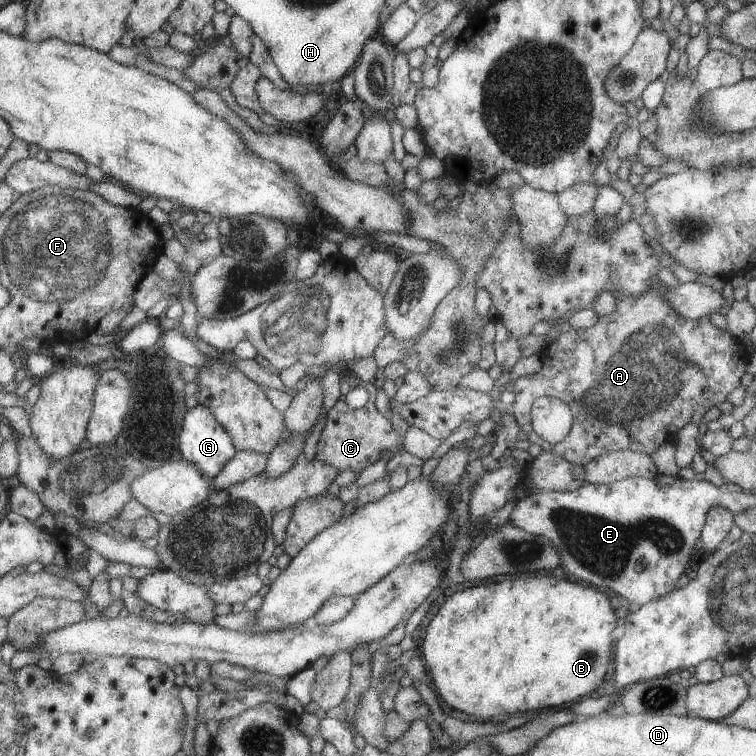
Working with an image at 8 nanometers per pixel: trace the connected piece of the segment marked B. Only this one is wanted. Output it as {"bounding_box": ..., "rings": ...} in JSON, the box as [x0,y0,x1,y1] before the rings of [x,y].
{"bounding_box":[421,572,615,721],"rings":[[[539,572],[534,574],[525,574],[523,578],[515,580],[504,579],[501,582],[474,585],[467,590],[455,592],[451,594],[441,608],[435,614],[432,614],[427,626],[421,652],[423,653],[423,662],[425,668],[429,672],[431,682],[437,690],[441,700],[445,704],[449,704],[454,710],[460,710],[475,716],[482,721],[501,721],[509,715],[529,712],[529,710],[542,710],[543,708],[555,708],[567,702],[577,701],[577,698],[585,697],[591,690],[595,690],[595,686],[599,686],[599,682],[603,680],[605,672],[607,672],[607,664],[609,664],[609,632],[611,628],[615,628],[615,614],[609,606],[609,600],[603,592],[595,590],[595,587],[581,586],[575,582],[561,578],[555,573]]]}

